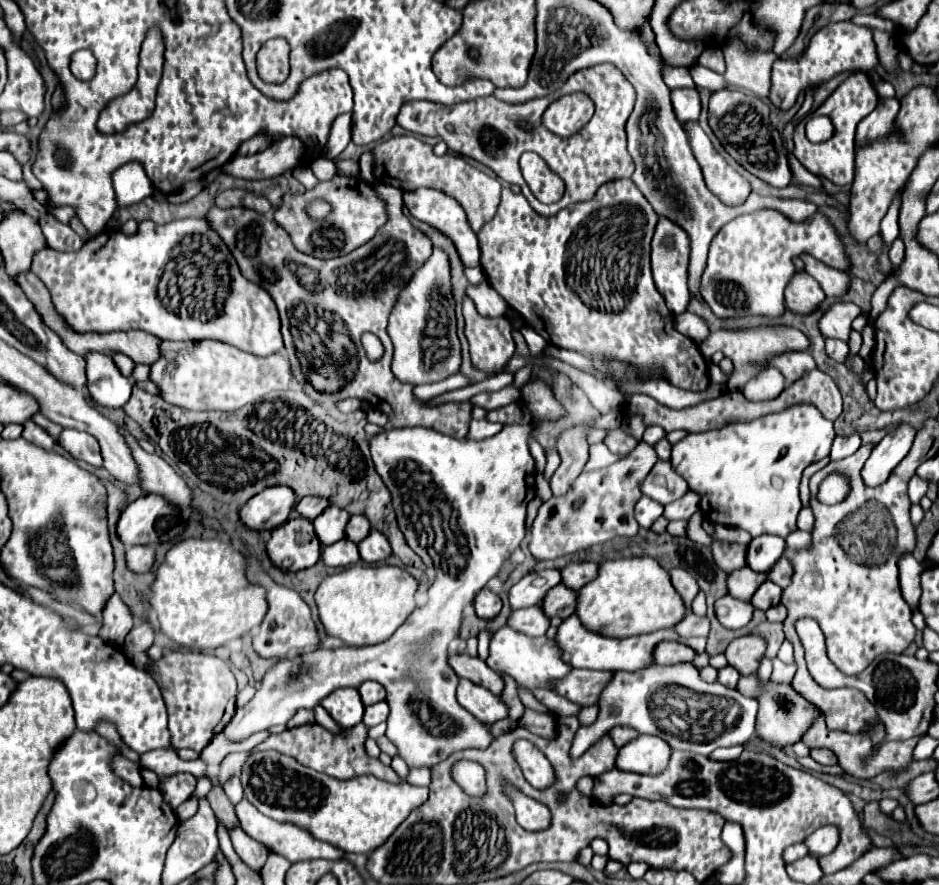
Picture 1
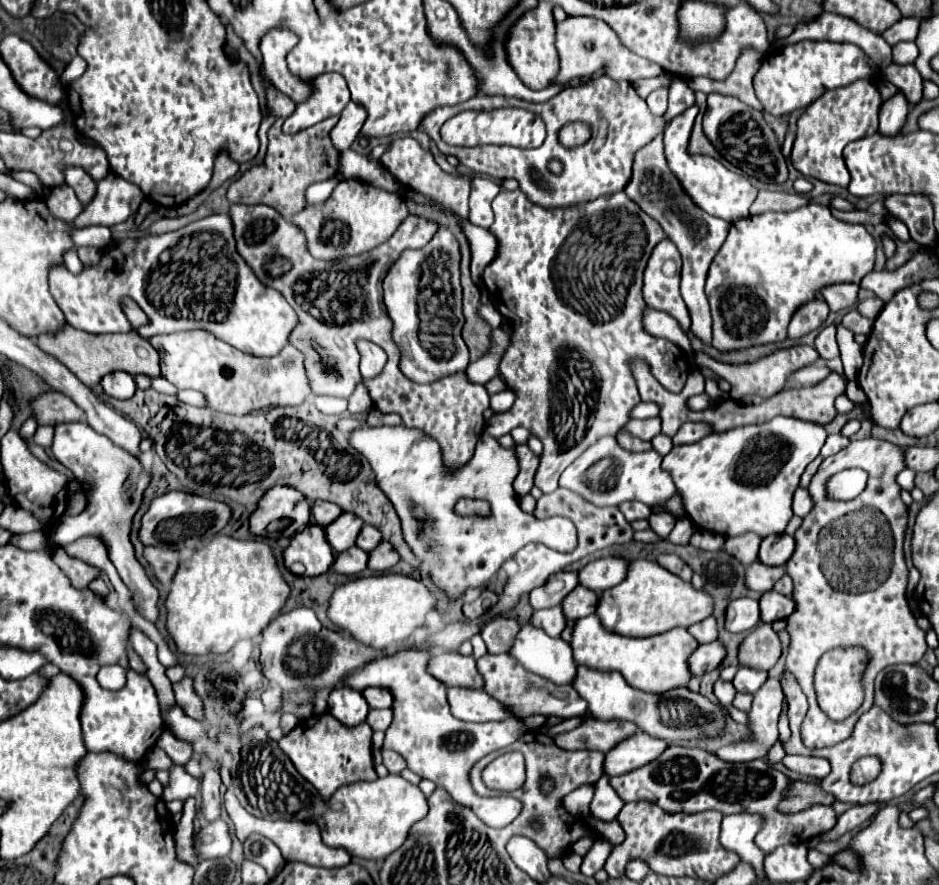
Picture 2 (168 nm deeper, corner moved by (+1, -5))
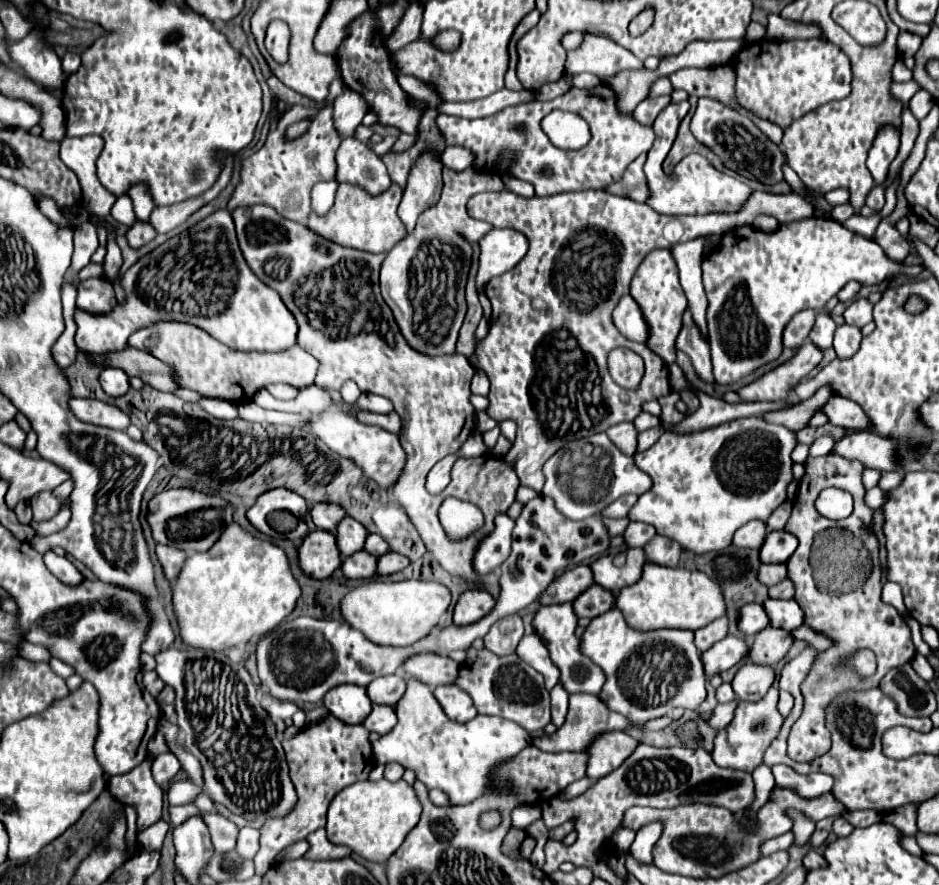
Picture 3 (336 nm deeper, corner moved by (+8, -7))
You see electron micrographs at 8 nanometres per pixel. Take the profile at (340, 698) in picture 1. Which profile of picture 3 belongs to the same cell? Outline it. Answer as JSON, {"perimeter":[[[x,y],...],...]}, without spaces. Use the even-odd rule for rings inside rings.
{"perimeter":[[[344,683],[330,689],[324,697],[324,705],[334,717],[338,717],[348,725],[362,723],[372,711],[372,703],[370,697],[366,695],[366,687],[352,683]]]}

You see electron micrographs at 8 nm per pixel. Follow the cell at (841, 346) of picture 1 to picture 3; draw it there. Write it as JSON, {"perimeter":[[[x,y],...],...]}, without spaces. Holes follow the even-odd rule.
{"perimeter":[[[822,311],[816,315],[816,325],[810,333],[810,339],[820,347],[820,349],[828,349],[832,347],[832,337],[836,331],[836,323],[832,321],[828,311]]]}

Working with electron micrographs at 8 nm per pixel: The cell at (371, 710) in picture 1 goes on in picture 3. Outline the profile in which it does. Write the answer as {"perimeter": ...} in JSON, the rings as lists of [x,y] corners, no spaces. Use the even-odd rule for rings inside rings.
{"perimeter":[[[374,705],[372,713],[364,719],[364,727],[368,731],[376,731],[380,735],[388,733],[394,729],[394,725],[398,723],[396,719],[396,709],[394,707],[388,707],[388,705]]]}

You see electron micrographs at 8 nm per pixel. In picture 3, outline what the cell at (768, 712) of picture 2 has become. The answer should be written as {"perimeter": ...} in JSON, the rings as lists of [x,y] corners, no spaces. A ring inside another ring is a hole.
{"perimeter":[[[772,687],[764,699],[756,703],[748,701],[738,701],[738,707],[734,711],[734,719],[730,721],[728,727],[720,729],[716,739],[714,739],[714,763],[720,767],[730,767],[730,769],[740,769],[746,773],[752,773],[756,767],[760,767],[764,761],[764,751],[770,747],[770,743],[778,737],[780,727],[784,723],[784,717],[778,711],[778,689]]]}

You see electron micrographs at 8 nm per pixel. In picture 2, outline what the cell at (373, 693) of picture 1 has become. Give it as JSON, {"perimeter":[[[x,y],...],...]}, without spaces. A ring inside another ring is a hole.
{"perimeter":[[[367,687],[363,691],[363,697],[369,703],[369,707],[373,705],[371,709],[385,709],[385,707],[391,707],[391,703],[393,703],[391,693],[383,687]]]}

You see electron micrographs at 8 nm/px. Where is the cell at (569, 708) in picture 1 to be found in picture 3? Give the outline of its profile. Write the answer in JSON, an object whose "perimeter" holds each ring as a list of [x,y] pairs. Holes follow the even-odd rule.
{"perimeter":[[[454,683],[452,685],[438,685],[434,689],[434,697],[438,699],[438,703],[442,705],[444,713],[452,719],[452,721],[458,721],[458,723],[466,723],[470,719],[474,719],[478,713],[476,713],[476,707],[472,703],[472,699],[468,697],[468,693],[464,693],[460,687],[456,687]]]}

